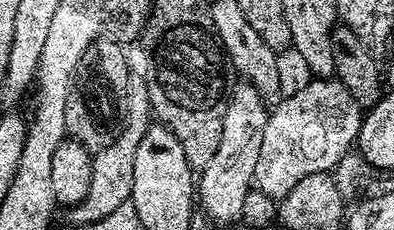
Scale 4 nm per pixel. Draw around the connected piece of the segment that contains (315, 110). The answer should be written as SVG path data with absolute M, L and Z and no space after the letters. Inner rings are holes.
M310 79L303 89L290 93L269 110L254 185L264 195L280 199L307 175L330 173L357 142L364 113L337 79Z

